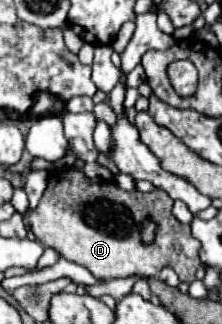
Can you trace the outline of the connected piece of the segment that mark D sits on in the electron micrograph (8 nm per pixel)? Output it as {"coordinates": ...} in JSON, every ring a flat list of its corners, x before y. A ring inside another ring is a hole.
{"coordinates":[[65,167,49,173,47,189,37,209,25,213,25,223,31,225,33,235,41,243,57,249,63,259,87,267,97,279,107,281,107,279,131,277,131,275,157,277,157,273,163,267,171,267,175,269,181,281,191,283,195,279,195,271,201,267,201,261,197,255,199,243,191,235,189,225,183,225,173,217,171,205,173,205,173,199,161,189,155,189,151,193,139,193,139,191,123,191,113,181,111,183,107,181,103,185,91,185,79,169],[145,219,153,219,153,223,157,223,157,235,153,243,141,243,141,223,145,223]]}

